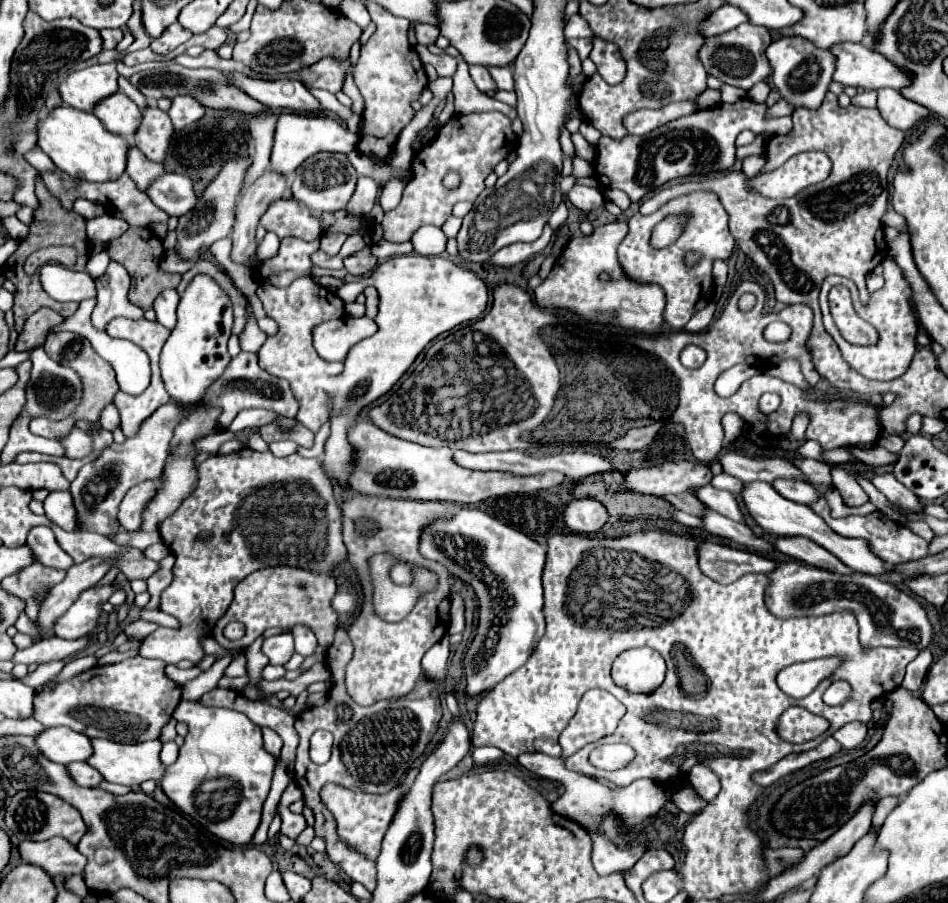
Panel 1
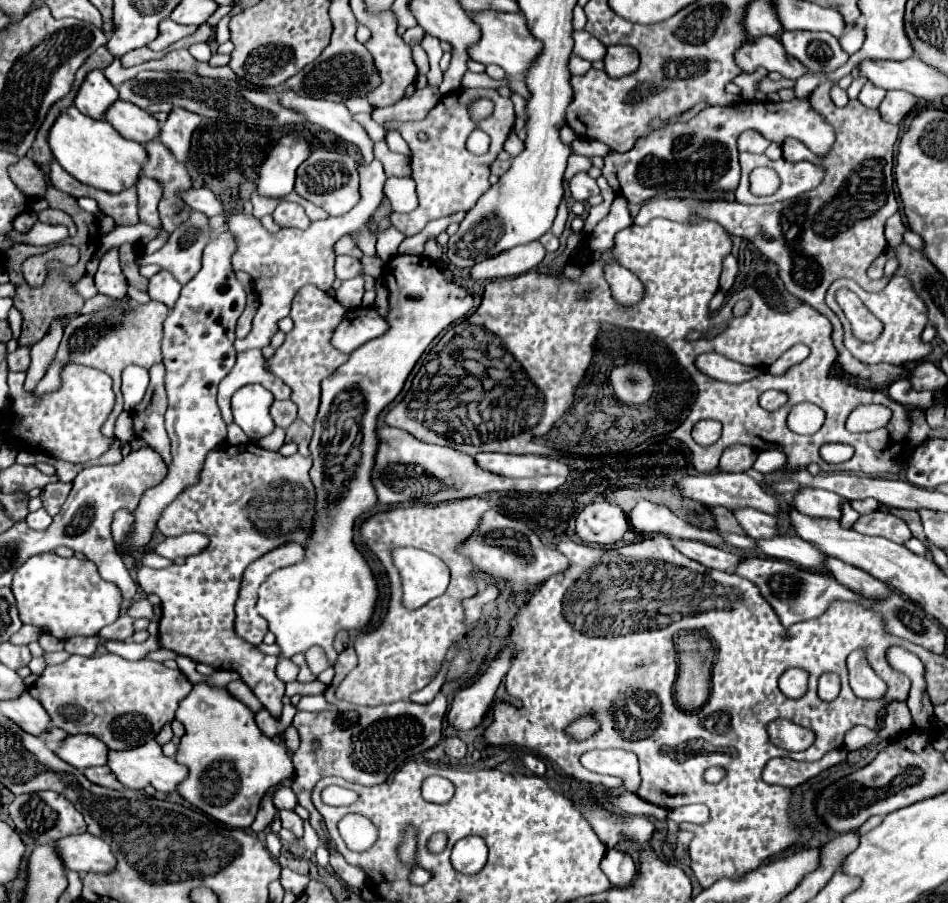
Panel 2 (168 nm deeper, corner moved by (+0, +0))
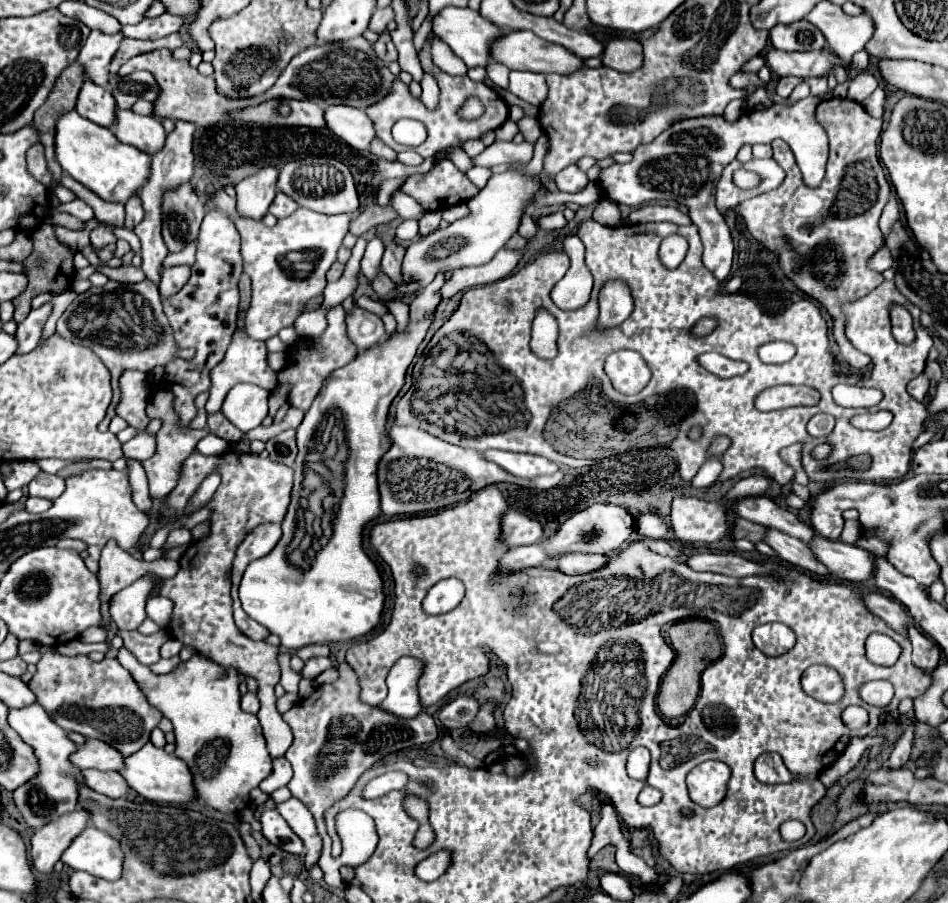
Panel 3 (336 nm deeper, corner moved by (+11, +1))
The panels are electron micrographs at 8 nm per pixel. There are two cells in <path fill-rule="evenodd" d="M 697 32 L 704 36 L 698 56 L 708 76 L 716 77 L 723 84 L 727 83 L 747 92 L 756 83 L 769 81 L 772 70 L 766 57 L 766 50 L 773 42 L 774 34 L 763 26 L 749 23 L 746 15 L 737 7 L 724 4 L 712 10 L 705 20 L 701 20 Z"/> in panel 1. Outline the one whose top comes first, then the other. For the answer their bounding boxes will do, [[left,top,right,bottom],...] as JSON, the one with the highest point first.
[[697,4,748,38],[698,22,774,92]]

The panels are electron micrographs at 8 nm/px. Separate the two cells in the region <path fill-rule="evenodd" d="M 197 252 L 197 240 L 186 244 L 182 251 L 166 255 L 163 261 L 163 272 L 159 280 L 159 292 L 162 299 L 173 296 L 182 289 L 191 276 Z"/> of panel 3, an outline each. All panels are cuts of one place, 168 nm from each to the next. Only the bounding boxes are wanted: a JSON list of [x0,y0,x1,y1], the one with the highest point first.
[[163,240,197,269],[159,265,191,299]]

